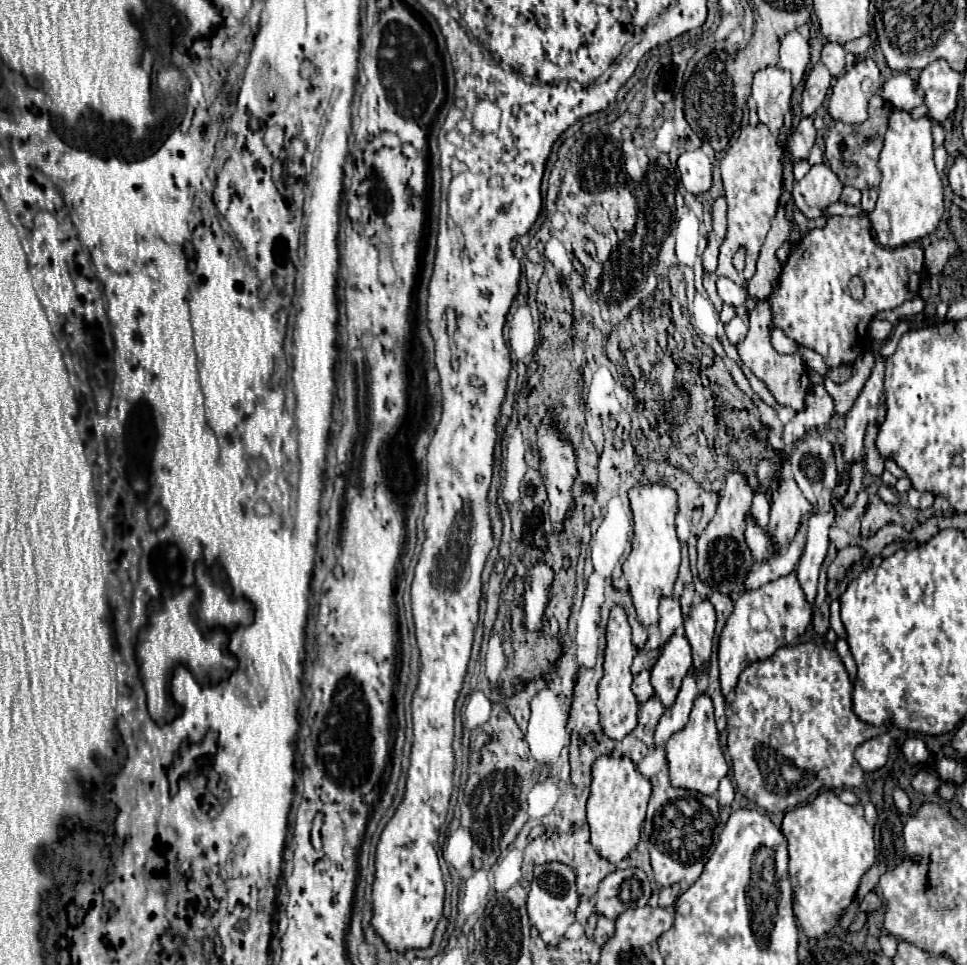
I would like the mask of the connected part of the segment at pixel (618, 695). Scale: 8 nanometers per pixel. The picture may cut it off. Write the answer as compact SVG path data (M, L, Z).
M615 606L611 610L609 624L607 624L607 646L605 646L605 662L603 662L605 674L599 684L599 700L597 700L603 732L613 740L623 740L637 726L639 702L631 690L631 682L633 682L631 664L637 652L639 650L631 642L631 626L627 622L627 612L623 606Z

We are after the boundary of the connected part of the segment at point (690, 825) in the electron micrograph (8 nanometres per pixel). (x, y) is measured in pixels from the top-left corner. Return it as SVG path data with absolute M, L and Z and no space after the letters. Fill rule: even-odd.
M667 764L659 770L659 774L651 776L651 786L653 796L649 800L643 834L647 838L655 880L661 886L671 886L677 882L693 884L701 876L705 862L717 848L717 838L721 836L723 830L719 818L719 802L715 796L675 788L669 780Z

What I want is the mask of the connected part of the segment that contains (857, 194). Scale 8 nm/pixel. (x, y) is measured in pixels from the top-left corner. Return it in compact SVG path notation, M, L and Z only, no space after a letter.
M851 186L843 188L841 202L843 202L843 204L851 204L851 206L859 206L859 204L861 204L861 190L851 188Z

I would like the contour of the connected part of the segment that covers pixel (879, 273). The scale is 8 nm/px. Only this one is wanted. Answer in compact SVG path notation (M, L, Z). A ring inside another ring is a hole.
M863 212L861 216L831 216L823 228L813 228L805 234L791 250L789 260L783 266L779 276L779 286L771 292L771 310L773 310L773 328L785 332L787 338L795 340L797 344L815 350L825 358L829 368L841 364L853 364L863 354L863 340L867 332L867 324L873 316L881 310L891 310L901 306L903 302L913 300L925 278L925 256L919 244L907 244L901 248L883 248L871 236L871 222L869 214ZM853 276L863 280L865 296L863 300L855 300L849 292L849 282Z

